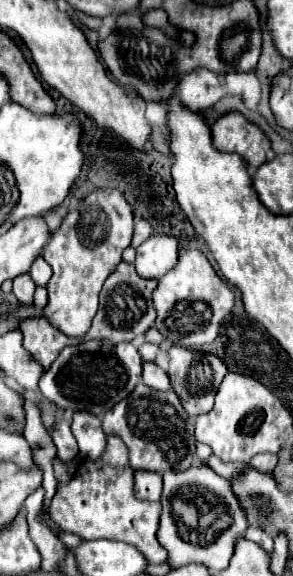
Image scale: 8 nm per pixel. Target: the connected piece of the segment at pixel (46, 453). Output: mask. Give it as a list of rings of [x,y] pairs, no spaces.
[[[24,400],[25,428],[24,438],[29,443],[33,461],[43,471],[42,488],[44,489],[43,509],[45,521],[54,531],[62,531],[50,517],[49,507],[56,493],[57,481],[54,477],[53,458],[56,456],[56,447],[52,442],[50,434],[41,421],[41,413],[37,404]]]

